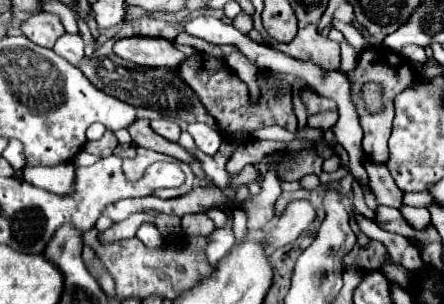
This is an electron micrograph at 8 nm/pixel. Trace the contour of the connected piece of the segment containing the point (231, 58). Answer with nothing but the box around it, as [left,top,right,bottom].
[226,51,259,101]

